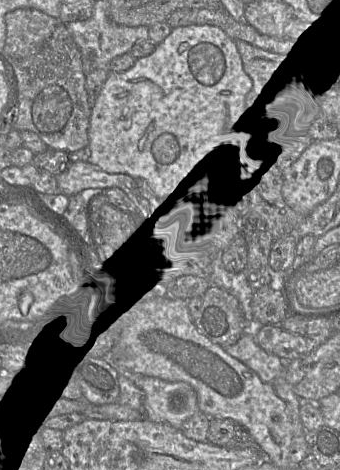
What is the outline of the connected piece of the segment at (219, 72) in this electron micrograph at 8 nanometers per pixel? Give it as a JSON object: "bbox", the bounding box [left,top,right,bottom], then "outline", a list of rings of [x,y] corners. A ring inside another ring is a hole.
{"bbox":[72,25,253,199],"outline":[[[190,25],[190,26],[183,26],[177,27],[172,29],[171,33],[166,37],[166,39],[158,44],[152,54],[149,56],[136,59],[135,64],[130,69],[117,73],[117,72],[110,72],[107,80],[105,81],[98,97],[96,98],[90,116],[90,125],[88,129],[88,146],[87,150],[83,155],[72,155],[75,157],[84,157],[89,163],[99,167],[102,171],[108,174],[126,174],[135,179],[143,179],[149,183],[149,185],[154,189],[156,194],[162,199],[169,199],[176,195],[185,193],[185,192],[193,192],[199,185],[204,183],[205,181],[209,180],[210,178],[214,177],[214,172],[216,169],[217,164],[219,163],[219,154],[221,153],[222,149],[224,149],[227,145],[229,145],[242,131],[244,117],[245,117],[245,107],[246,107],[246,100],[249,92],[253,87],[253,81],[251,77],[244,71],[243,62],[240,56],[240,53],[237,49],[236,42],[230,38],[221,28],[216,26],[210,25]]]}

